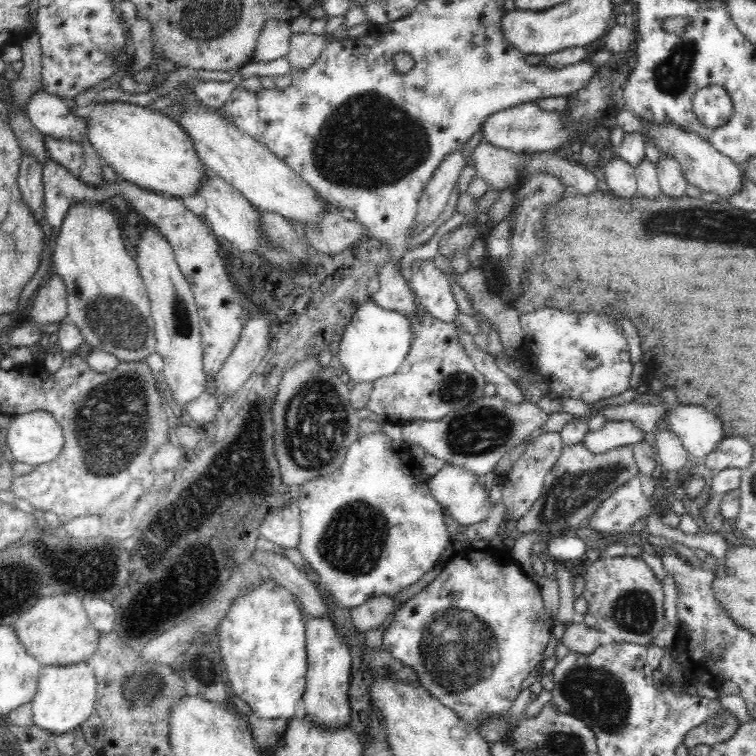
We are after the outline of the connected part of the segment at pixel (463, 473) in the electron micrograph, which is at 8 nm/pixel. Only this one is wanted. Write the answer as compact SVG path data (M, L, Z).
M445 463L434 476L427 477L426 485L442 510L450 514L459 526L470 526L482 522L490 514L492 508L489 493L476 483L476 479L477 476L467 468Z

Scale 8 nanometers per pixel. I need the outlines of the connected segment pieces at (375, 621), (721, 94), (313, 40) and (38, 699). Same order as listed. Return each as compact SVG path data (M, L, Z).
M380 595L370 598L364 604L350 608L351 627L358 633L382 629L395 612L394 598Z
M718 85L698 89L693 96L693 111L704 126L718 128L732 116L732 99Z
M308 31L306 33L291 33L289 49L285 57L291 68L308 68L316 62L316 58L322 54L330 38L326 35L317 35Z
M86 663L65 666L44 666L39 671L37 690L32 698L32 722L40 728L54 733L64 734L80 724L95 712L97 690L96 672Z

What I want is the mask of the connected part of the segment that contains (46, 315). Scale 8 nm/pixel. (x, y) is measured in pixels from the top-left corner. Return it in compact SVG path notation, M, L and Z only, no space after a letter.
M55 273L47 278L32 302L31 324L37 328L61 322L67 316L67 293L62 280Z

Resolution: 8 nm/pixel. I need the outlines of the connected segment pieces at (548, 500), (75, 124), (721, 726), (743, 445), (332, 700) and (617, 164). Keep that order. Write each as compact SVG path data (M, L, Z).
M582 443L563 447L561 457L545 476L542 494L537 503L532 504L530 510L520 520L517 520L516 531L512 539L517 539L520 535L556 532L584 524L586 518L618 486L622 486L628 478L639 473L633 456L632 446L621 446L619 449L601 455L590 453Z
M42 89L29 98L25 112L42 134L77 142L86 135L84 117L74 117L69 113L67 101Z
M724 711L720 718L710 718L703 725L690 729L682 743L690 750L698 745L708 745L710 747L712 744L718 744L718 742L724 742L724 740L732 738L737 728L736 718Z
M728 437L722 439L701 463L715 472L729 468L743 470L753 459L752 450L752 445L746 439Z
M305 616L304 624L308 670L305 692L301 698L306 705L306 713L316 724L322 726L347 726L351 714L348 696L351 678L350 652L342 642L340 632L335 630L335 624L327 616Z
M620 157L602 164L604 180L610 187L610 192L619 198L632 198L637 194L637 179L635 168L622 161Z

